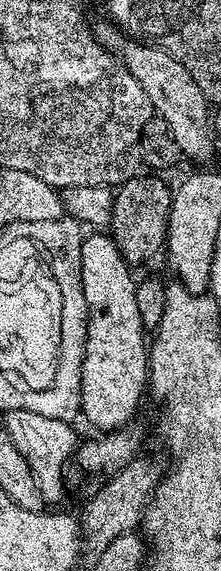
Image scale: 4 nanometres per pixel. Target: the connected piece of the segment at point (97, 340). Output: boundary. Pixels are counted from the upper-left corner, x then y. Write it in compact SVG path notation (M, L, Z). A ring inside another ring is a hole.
M98 230L93 234L87 235L82 242L82 249L80 250L80 258L82 259L82 285L84 286L84 296L87 298L88 310L88 326L87 326L87 342L86 349L84 350L83 362L83 376L80 378L80 394L82 395L82 409L81 415L86 418L90 424L95 424L95 429L103 430L105 433L113 432L119 428L125 428L131 423L130 420L138 412L138 403L142 400L142 392L147 391L148 388L148 332L142 326L140 320L139 307L136 306L136 292L137 283L136 277L134 278L131 265L126 263L126 259L120 254L120 250L116 246L114 237L107 234L105 231Z

